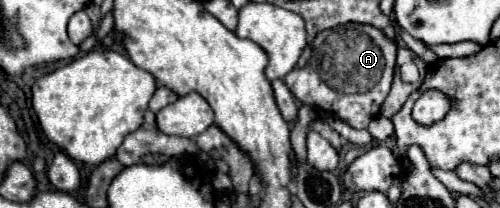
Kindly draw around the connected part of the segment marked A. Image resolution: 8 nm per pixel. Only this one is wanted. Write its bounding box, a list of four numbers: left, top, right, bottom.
[284,24,396,128]

